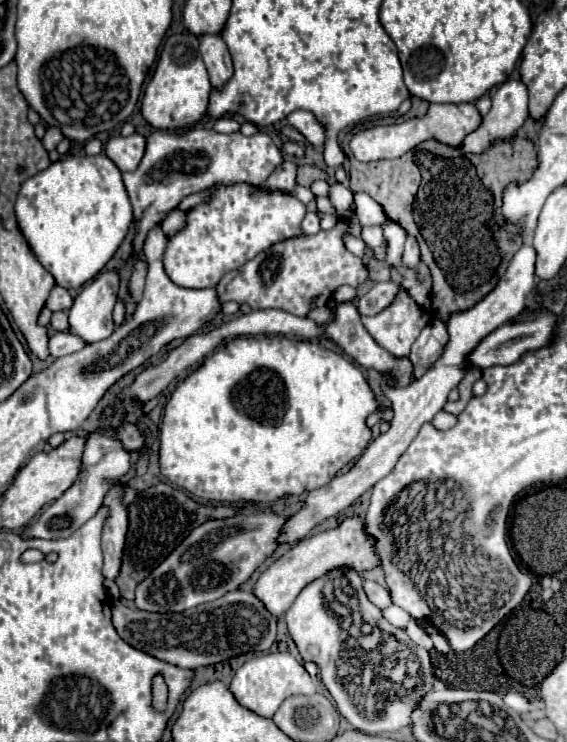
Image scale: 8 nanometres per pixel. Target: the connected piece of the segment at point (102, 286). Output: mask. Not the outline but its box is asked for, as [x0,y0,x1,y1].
[68,273,118,343]

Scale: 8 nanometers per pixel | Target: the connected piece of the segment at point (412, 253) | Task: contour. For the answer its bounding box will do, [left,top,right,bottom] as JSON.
[404,235,420,267]

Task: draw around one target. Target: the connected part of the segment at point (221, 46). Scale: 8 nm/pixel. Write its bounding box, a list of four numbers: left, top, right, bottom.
[200,35,232,87]

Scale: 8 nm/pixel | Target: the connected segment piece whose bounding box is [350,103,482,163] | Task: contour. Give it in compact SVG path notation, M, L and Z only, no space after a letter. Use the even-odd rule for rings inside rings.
M460 103L460 105L430 105L426 117L414 117L398 125L382 125L374 129L364 129L354 135L350 141L350 149L358 161L380 161L380 159L398 159L416 143L422 143L424 139L440 139L442 143L448 143L450 147L460 147L464 137L476 131L482 123L482 115L474 107L474 103Z

